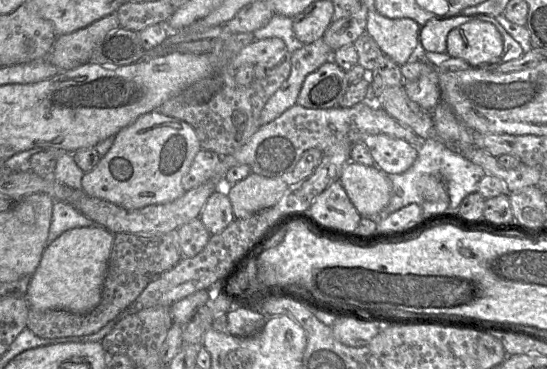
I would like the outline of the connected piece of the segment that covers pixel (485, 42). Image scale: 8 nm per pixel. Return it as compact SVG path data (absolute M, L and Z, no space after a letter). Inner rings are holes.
M471 21L452 29L447 36L446 53L465 61L470 67L489 66L503 51L503 38L496 27L488 22Z

